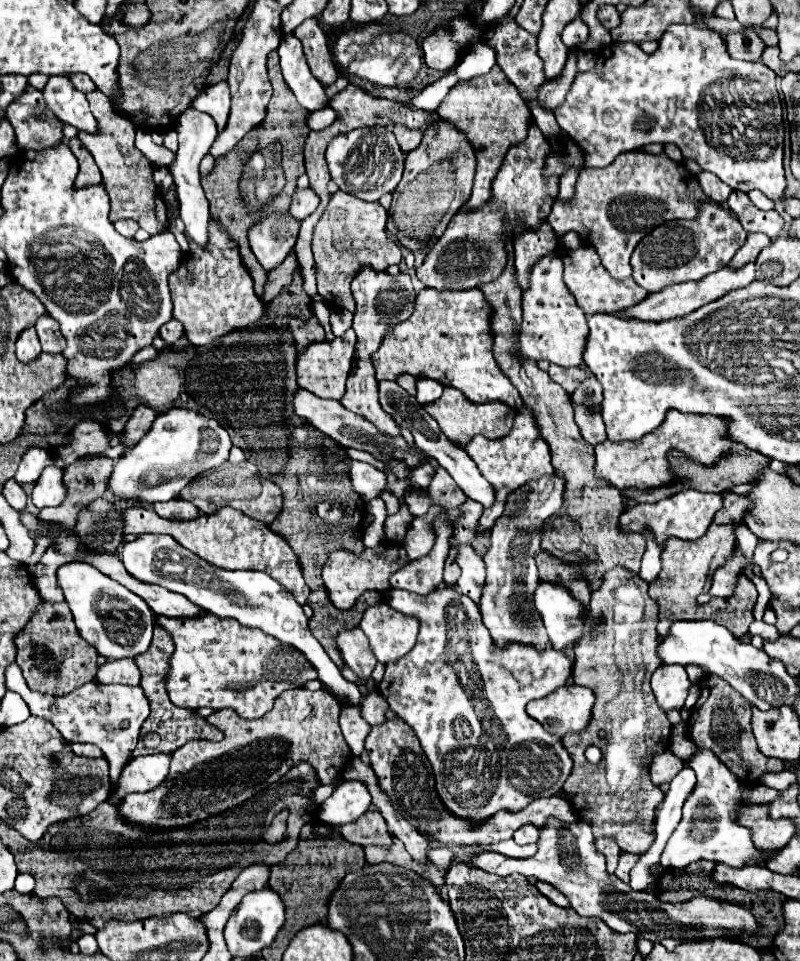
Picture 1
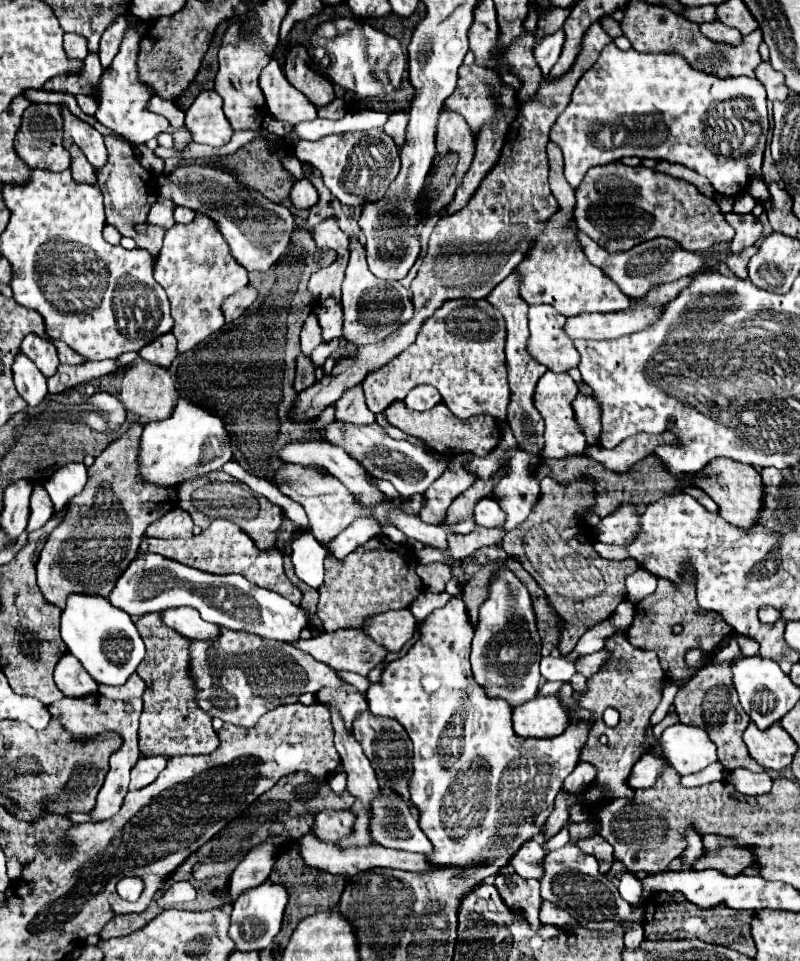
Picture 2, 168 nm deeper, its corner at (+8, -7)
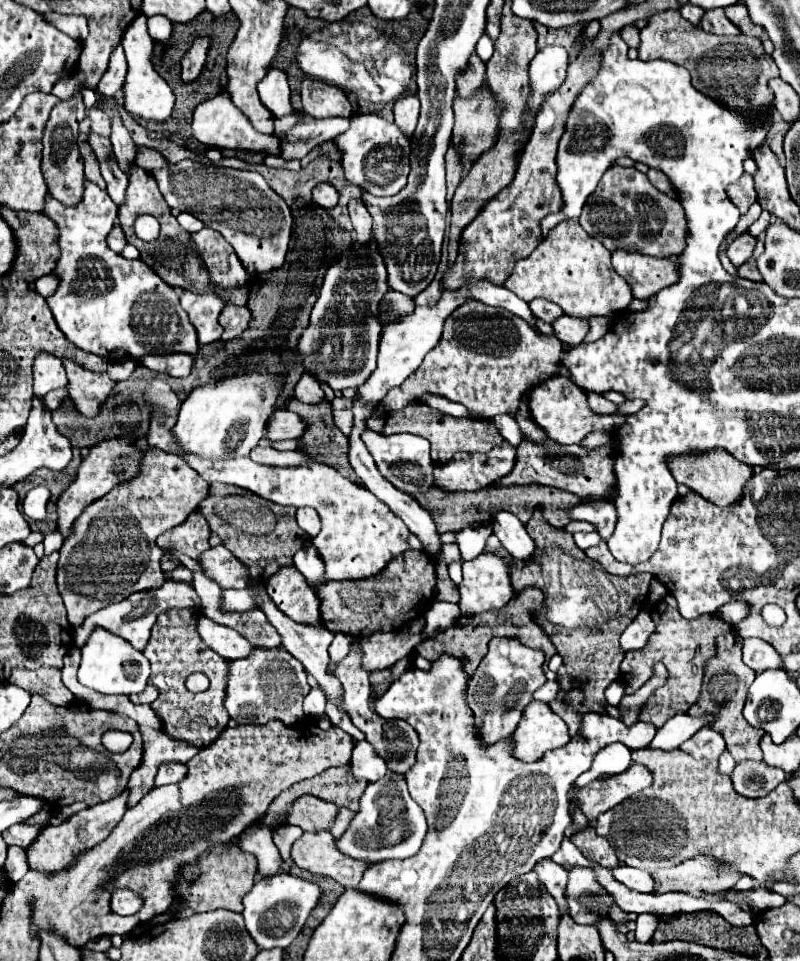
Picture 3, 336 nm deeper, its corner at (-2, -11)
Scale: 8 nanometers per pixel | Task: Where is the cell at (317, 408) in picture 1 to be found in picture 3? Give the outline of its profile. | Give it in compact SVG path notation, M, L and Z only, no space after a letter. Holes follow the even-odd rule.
M364 432L364 444L370 448L370 454L380 470L380 474L384 474L384 478L388 478L388 482L392 482L400 492L408 492L408 494L424 494L428 492L434 482L432 482L432 474L436 464L430 458L430 442L426 438L414 436L414 434L394 434L394 436L386 436L386 434L378 434L378 432ZM414 454L426 454L426 460L418 460L414 458Z

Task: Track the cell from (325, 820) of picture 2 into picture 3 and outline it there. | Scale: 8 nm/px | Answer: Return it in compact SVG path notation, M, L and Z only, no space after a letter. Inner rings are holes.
M302 796L294 802L288 812L288 824L300 826L304 832L316 830L332 830L338 816L338 806L332 802L324 802L320 798Z

